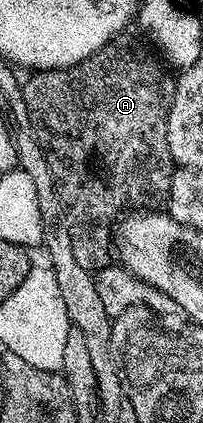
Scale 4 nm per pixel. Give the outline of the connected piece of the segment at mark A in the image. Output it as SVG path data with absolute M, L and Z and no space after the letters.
M119 35L100 47L88 59L76 63L67 69L44 69L29 74L22 86L24 103L28 111L28 119L36 131L36 139L40 139L40 147L48 159L48 167L54 176L58 199L62 204L62 215L68 227L68 236L72 238L72 252L80 267L97 271L106 268L112 261L112 228L116 223L116 213L122 215L127 211L158 211L165 206L172 191L172 175L176 168L172 159L172 151L168 151L168 115L174 98L175 78L166 74L167 66L157 57L154 58L138 41L129 41L126 35Z

